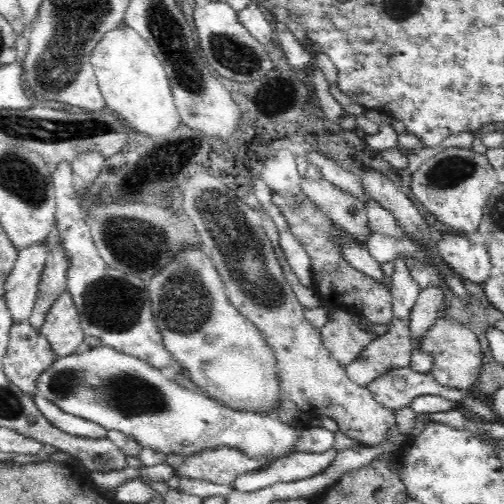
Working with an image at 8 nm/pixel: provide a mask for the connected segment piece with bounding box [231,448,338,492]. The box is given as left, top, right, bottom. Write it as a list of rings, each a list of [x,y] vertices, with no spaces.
[[[334,448],[324,453],[290,454],[290,457],[278,459],[263,469],[238,475],[232,486],[240,492],[258,490],[277,482],[290,482],[312,478],[327,469],[338,455]]]

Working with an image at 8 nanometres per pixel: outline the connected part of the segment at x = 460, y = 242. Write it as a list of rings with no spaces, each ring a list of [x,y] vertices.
[[[464,233],[443,234],[442,240],[435,241],[433,250],[464,280],[482,284],[492,275],[487,248],[470,242]]]

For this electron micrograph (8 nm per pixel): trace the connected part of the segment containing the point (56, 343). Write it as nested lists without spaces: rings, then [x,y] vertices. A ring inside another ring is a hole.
[[[67,290],[52,303],[40,331],[59,357],[70,356],[83,348],[79,310]]]

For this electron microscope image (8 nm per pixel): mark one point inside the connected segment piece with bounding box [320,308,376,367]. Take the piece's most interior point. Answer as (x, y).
(340, 335)

